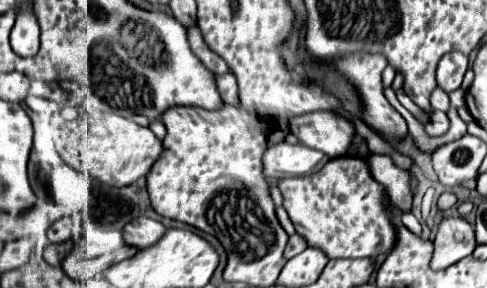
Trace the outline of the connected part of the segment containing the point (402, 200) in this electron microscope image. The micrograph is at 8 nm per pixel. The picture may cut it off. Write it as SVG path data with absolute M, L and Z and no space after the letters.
M371 155L369 163L371 163L373 177L387 187L391 201L403 211L411 211L413 197L409 189L409 175L403 169L395 167L391 157L387 155Z

